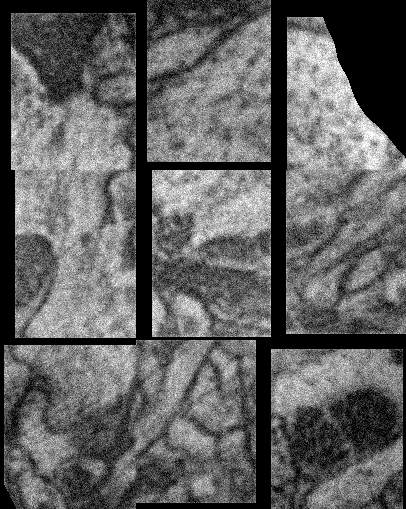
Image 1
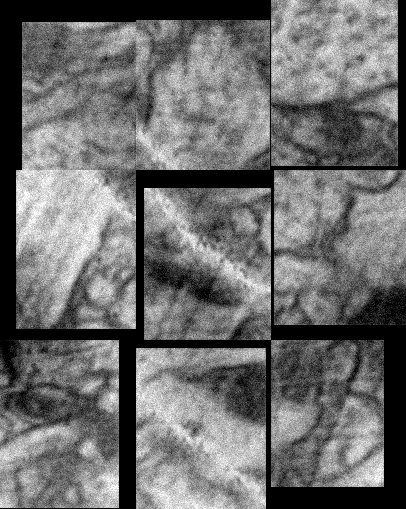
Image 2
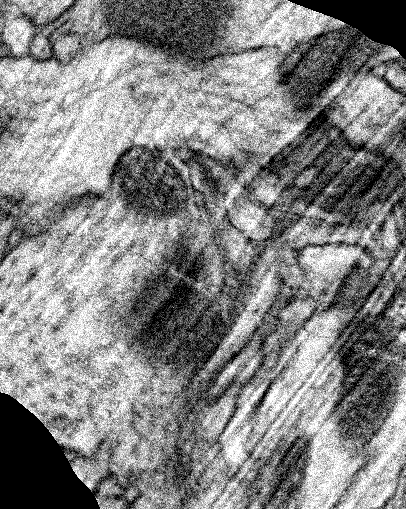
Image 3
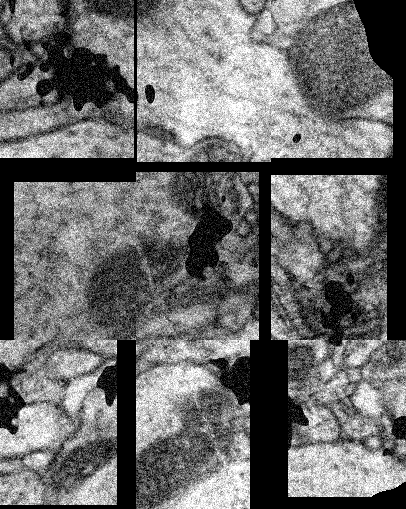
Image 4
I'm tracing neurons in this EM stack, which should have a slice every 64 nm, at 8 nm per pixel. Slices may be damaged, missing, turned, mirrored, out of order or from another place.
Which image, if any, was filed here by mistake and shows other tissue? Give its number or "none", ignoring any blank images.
none

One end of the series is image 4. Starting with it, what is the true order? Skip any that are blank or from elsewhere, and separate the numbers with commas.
4, 3, 2, 1

